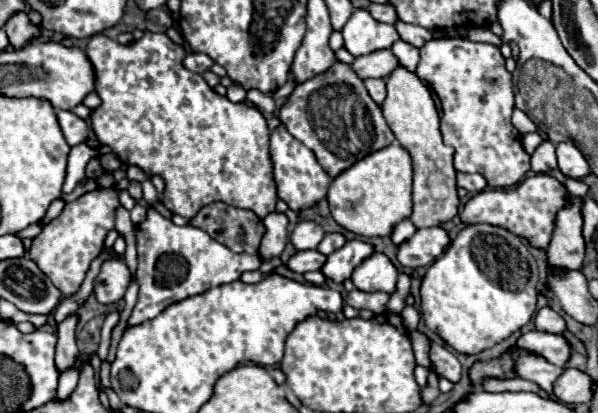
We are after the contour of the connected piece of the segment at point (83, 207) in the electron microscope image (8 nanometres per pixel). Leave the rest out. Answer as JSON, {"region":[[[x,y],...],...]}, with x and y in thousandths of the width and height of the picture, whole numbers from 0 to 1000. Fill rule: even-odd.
{"region":[[[177,419],[171,433],[164,433],[167,462],[140,467],[120,492],[110,492],[107,511],[87,530],[64,574],[57,574],[54,598],[47,603],[47,622],[84,671],[84,680],[107,709],[120,714],[130,705],[134,685],[144,671],[144,656],[151,651],[151,637],[171,613],[174,579],[184,554],[191,554],[191,511],[201,496],[197,492],[197,462],[187,453],[191,433],[184,419]]]}

